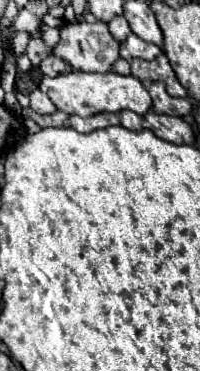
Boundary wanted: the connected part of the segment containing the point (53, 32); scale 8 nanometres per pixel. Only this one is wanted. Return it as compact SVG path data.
M45 23L39 25L39 33L41 33L41 39L43 39L49 47L53 47L53 45L57 43L57 39L59 39L59 29L53 29L53 27L45 25Z

